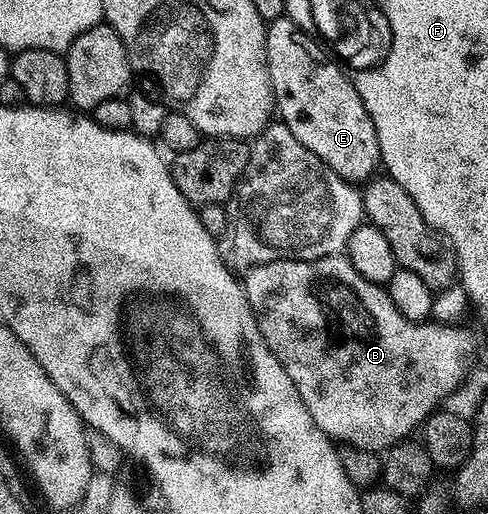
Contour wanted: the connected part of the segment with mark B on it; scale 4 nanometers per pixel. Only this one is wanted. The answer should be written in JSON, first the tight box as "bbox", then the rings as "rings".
{"bbox":[242,256,468,453],"rings":[[[347,256],[319,257],[313,261],[271,261],[256,265],[243,274],[242,284],[244,294],[250,303],[252,313],[260,328],[266,347],[276,356],[278,363],[290,375],[290,383],[298,387],[298,395],[302,395],[302,403],[306,403],[306,411],[310,411],[310,419],[318,423],[318,427],[333,442],[353,445],[371,453],[380,453],[398,442],[411,438],[412,433],[423,426],[424,420],[437,408],[443,397],[448,396],[455,388],[461,386],[465,378],[464,368],[468,365],[468,337],[457,324],[437,323],[431,319],[426,321],[411,321],[406,319],[398,307],[390,299],[387,288],[370,283],[348,262]]]}

